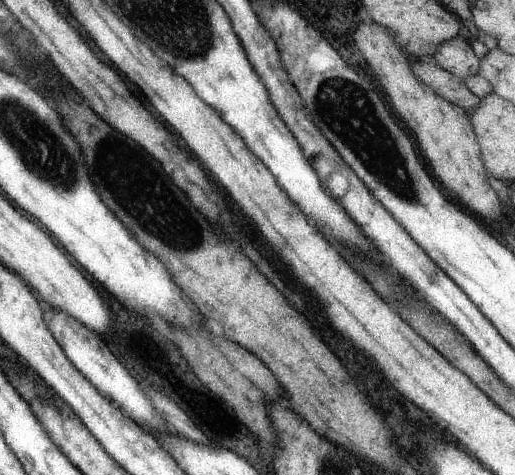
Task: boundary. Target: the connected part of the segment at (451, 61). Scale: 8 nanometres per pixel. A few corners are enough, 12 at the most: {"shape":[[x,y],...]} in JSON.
{"shape":[[462,36],[440,44],[434,57],[463,80],[479,72],[479,58]]}

